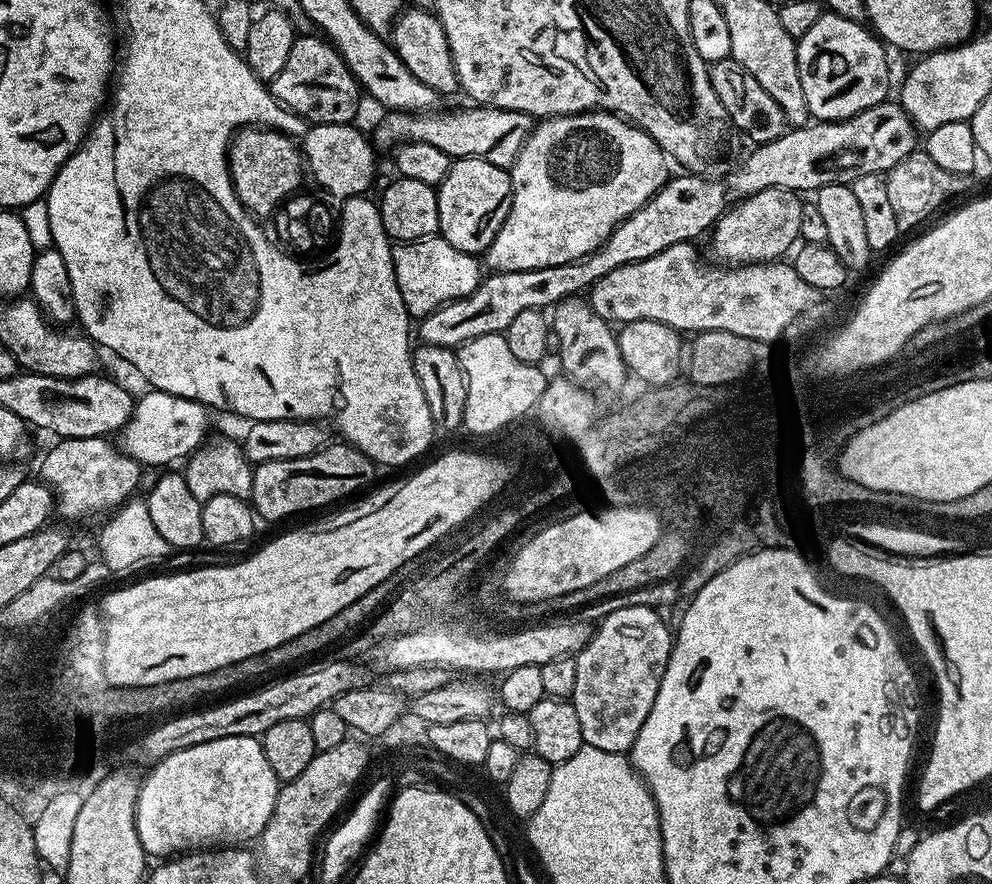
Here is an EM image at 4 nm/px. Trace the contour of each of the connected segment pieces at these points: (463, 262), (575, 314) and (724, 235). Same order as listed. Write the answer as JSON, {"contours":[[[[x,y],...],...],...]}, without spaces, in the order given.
{"contours":[[[[439,234],[428,236],[425,240],[397,243],[392,249],[392,261],[394,262],[398,290],[402,294],[402,302],[406,306],[409,317],[412,318],[426,317],[434,310],[441,308],[443,304],[449,304],[458,298],[466,298],[470,294],[474,294],[474,290],[480,285],[482,279],[481,261],[473,253],[463,252],[450,246],[450,242],[446,242]]],[[[569,296],[560,300],[553,307],[550,326],[559,335],[560,348],[557,355],[566,376],[591,391],[623,388],[630,372],[617,344],[615,329],[609,321],[593,311],[585,297]]],[[[767,188],[758,194],[741,200],[729,207],[711,229],[712,252],[721,256],[721,261],[732,266],[749,262],[776,262],[788,251],[793,251],[792,243],[801,239],[802,210],[804,204],[797,193],[789,188]]]]}

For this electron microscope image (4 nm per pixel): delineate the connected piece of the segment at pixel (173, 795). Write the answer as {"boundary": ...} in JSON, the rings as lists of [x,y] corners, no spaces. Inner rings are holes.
{"boundary":[[[255,736],[202,742],[202,746],[190,746],[190,750],[170,754],[152,770],[148,777],[143,777],[140,786],[136,803],[136,829],[145,853],[149,857],[160,856],[156,858],[172,858],[209,846],[216,850],[225,846],[244,846],[247,840],[255,841],[270,822],[276,808],[276,796],[282,787],[274,770],[270,770],[270,762],[266,762],[263,743]]]}

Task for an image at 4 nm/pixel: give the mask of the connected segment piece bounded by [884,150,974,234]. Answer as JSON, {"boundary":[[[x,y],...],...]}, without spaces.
{"boundary":[[[923,150],[911,152],[898,166],[894,166],[884,176],[886,191],[890,193],[890,207],[894,209],[894,222],[898,222],[901,233],[907,234],[916,228],[931,212],[936,212],[951,196],[960,196],[968,192],[974,182],[972,176],[954,174],[950,170],[942,170],[934,158],[930,158]]]}

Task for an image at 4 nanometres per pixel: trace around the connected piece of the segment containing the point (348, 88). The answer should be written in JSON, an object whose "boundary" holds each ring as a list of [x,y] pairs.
{"boundary":[[[297,35],[294,46],[286,58],[286,66],[270,82],[272,94],[280,104],[285,104],[309,125],[352,124],[360,108],[362,89],[356,77],[323,35]]]}

